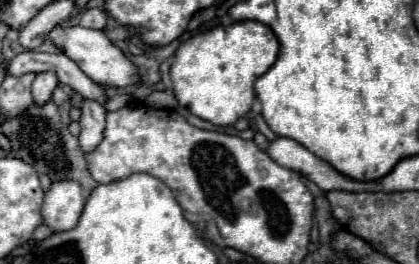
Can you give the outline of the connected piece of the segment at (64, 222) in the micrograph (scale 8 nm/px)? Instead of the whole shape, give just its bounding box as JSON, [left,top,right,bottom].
[42,181,84,231]

